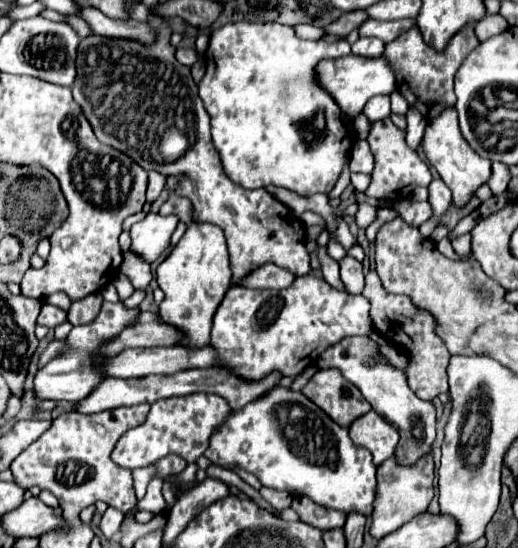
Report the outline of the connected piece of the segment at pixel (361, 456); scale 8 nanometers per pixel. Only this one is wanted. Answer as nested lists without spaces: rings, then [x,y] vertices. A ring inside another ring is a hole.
[[[275,386],[267,394],[243,406],[239,412],[231,410],[229,418],[225,418],[225,422],[217,428],[217,434],[213,434],[213,438],[209,440],[205,458],[227,470],[241,468],[245,472],[251,472],[267,488],[303,494],[325,508],[341,510],[345,514],[359,512],[365,516],[373,512],[373,502],[377,496],[377,468],[371,460],[369,450],[355,446],[347,434],[347,428],[335,424],[317,404],[305,398],[303,392],[295,392],[291,388]]]

